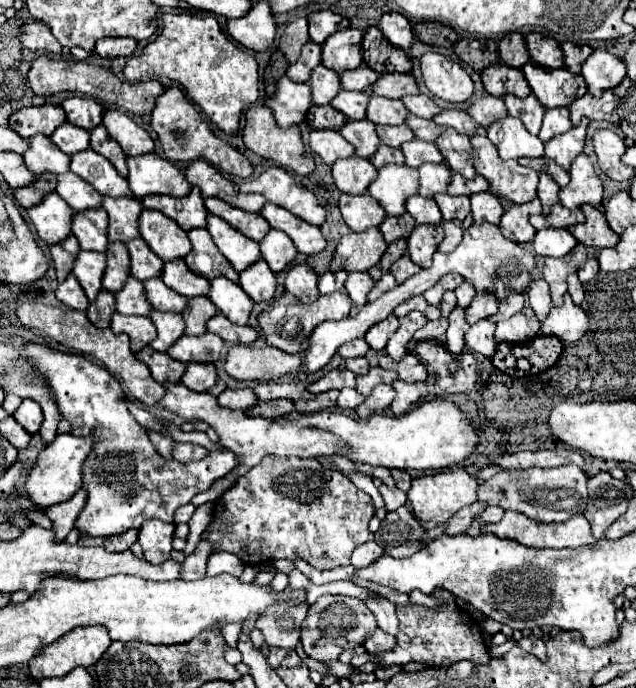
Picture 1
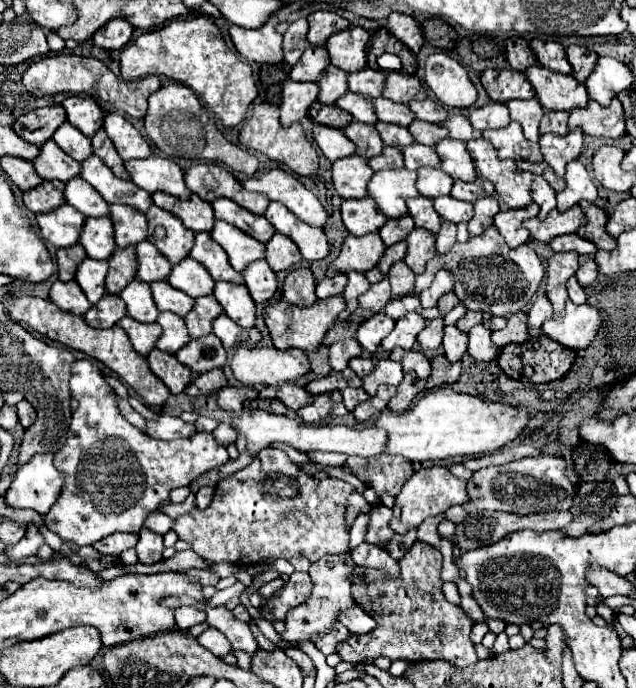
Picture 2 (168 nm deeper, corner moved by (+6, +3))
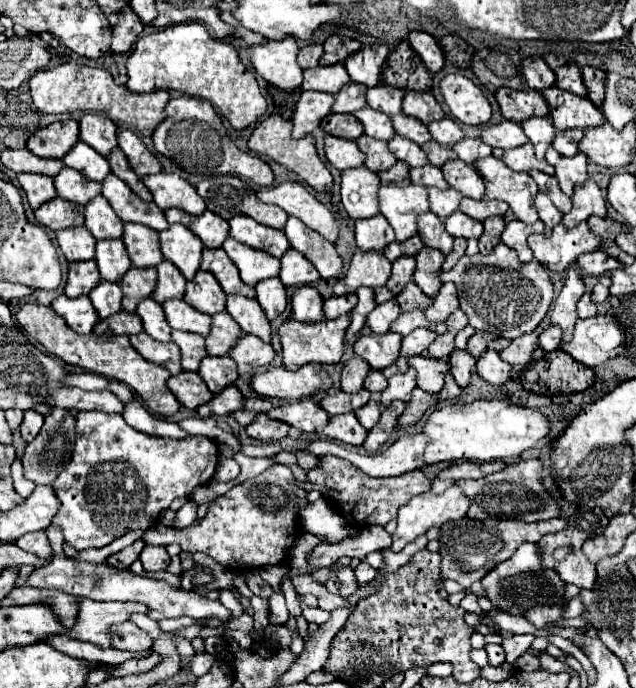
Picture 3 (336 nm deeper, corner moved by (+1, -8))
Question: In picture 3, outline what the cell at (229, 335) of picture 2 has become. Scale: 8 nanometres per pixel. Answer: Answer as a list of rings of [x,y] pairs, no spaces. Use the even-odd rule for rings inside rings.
[[[242,335],[242,339],[236,343],[230,355],[238,363],[240,375],[244,375],[244,373],[254,373],[270,365],[272,359],[276,357],[276,351],[272,349],[272,345],[264,343],[262,339],[254,335]]]

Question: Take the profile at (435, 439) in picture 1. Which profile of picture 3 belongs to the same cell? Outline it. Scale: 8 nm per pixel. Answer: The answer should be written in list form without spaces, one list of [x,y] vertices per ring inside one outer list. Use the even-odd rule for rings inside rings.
[[[474,401],[470,405],[446,405],[440,411],[432,413],[426,421],[424,433],[432,437],[432,443],[426,447],[426,463],[438,461],[496,461],[512,459],[522,451],[534,447],[538,439],[550,433],[550,421],[540,411],[526,409],[522,405],[506,401]]]

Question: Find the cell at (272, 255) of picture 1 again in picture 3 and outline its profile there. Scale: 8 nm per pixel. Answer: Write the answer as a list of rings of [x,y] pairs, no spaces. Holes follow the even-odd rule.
[[[290,249],[280,261],[282,261],[280,279],[286,287],[308,285],[308,283],[314,283],[320,279],[316,267],[304,255],[298,255],[298,251],[294,251],[294,249]]]

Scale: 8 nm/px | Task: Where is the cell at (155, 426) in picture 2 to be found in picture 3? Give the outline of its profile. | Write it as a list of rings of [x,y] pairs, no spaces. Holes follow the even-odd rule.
[[[132,399],[124,405],[124,413],[122,417],[126,419],[126,423],[142,433],[150,433],[150,435],[162,435],[162,437],[172,437],[172,439],[184,439],[186,437],[186,431],[182,431],[176,423],[172,421],[166,421],[166,419],[160,419],[160,417],[154,417],[140,401]]]

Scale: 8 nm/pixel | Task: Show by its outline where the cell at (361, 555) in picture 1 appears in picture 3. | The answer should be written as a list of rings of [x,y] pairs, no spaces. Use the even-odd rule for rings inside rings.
[[[362,561],[362,563],[354,569],[354,575],[356,575],[358,585],[364,585],[364,583],[370,583],[370,581],[376,577],[376,569],[372,569],[368,563]]]

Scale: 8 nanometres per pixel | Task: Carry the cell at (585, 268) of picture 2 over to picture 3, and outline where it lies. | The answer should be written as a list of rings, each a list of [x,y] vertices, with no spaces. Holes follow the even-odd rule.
[[[604,275],[602,279],[598,279],[598,283],[596,283],[594,291],[592,291],[592,301],[594,301],[596,305],[598,305],[598,303],[604,303],[604,301],[608,299],[608,295],[610,295],[610,285],[612,285],[612,281],[610,281],[608,275]]]

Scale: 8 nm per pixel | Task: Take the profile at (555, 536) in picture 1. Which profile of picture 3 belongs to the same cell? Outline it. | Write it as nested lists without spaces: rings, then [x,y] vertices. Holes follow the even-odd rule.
[[[468,517],[460,519],[460,521],[450,521],[442,525],[442,533],[440,533],[440,557],[442,557],[442,565],[440,565],[440,579],[436,581],[436,585],[440,587],[442,581],[452,579],[458,581],[464,589],[468,589],[474,581],[480,581],[482,575],[490,573],[498,563],[510,559],[514,555],[514,551],[530,541],[530,543],[538,543],[544,535],[548,533],[558,533],[566,529],[566,521],[556,517],[556,519],[548,519],[548,521],[536,521],[536,523],[526,523],[520,519],[484,519],[484,521],[472,521]]]

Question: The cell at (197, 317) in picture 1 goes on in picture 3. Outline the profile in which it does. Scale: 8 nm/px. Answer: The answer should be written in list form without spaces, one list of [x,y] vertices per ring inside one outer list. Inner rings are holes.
[[[226,311],[212,315],[212,329],[210,335],[206,337],[206,351],[208,355],[224,357],[232,351],[232,347],[240,337],[242,337],[242,329]]]

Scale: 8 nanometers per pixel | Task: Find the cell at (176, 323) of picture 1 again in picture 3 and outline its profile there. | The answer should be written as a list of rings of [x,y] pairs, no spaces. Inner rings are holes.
[[[172,331],[172,341],[180,347],[182,351],[182,369],[184,371],[198,371],[200,361],[208,357],[206,347],[204,347],[204,337],[194,335],[194,333],[182,333],[182,331]]]

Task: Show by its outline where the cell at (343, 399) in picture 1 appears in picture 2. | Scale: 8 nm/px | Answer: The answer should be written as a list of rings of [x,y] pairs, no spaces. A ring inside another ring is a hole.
[[[351,386],[343,388],[341,394],[343,394],[343,404],[345,404],[345,408],[347,408],[349,412],[353,412],[353,408],[355,408],[359,402],[363,402],[363,400],[369,398],[363,388],[351,388]]]

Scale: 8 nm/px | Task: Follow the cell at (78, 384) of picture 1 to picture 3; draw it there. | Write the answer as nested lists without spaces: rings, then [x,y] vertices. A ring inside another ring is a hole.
[[[79,411],[76,414],[76,447],[72,459],[52,483],[52,489],[60,501],[60,509],[52,523],[62,527],[66,543],[70,543],[76,551],[104,547],[132,529],[146,531],[156,525],[160,513],[168,509],[176,497],[190,497],[198,485],[208,483],[216,465],[218,445],[208,437],[188,435],[184,439],[170,439],[146,435],[142,431],[134,431],[121,414]]]

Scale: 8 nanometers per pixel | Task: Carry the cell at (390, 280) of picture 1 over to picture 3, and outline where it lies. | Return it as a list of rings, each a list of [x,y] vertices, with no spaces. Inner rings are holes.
[[[394,299],[386,301],[382,305],[376,305],[376,309],[368,315],[368,327],[372,329],[372,333],[384,335],[390,331],[390,325],[392,325],[392,321],[398,319],[398,315],[400,315],[398,303]]]

